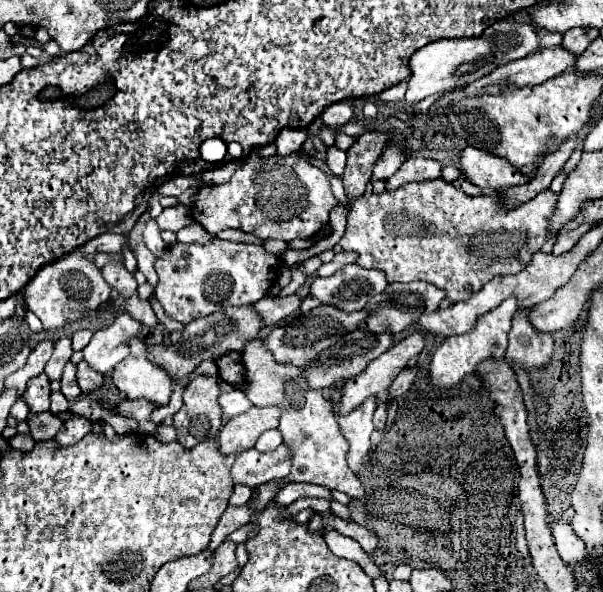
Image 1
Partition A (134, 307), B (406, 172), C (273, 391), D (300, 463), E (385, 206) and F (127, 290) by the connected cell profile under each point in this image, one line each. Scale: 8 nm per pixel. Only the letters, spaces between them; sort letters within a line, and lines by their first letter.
A
B
C D
E
F

